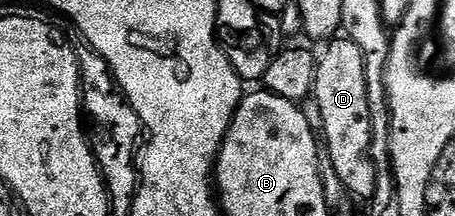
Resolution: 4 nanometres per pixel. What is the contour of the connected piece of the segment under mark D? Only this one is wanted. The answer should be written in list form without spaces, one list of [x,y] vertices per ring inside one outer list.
[[[331,40],[325,46],[326,54],[317,58],[312,96],[320,103],[324,125],[322,137],[340,183],[351,198],[370,199],[376,191],[376,167],[370,154],[372,119],[368,115],[368,83],[364,55],[360,55],[360,47],[356,47],[354,41],[338,40]]]

